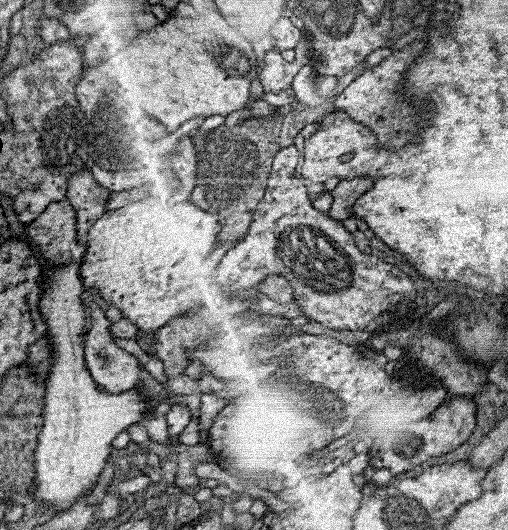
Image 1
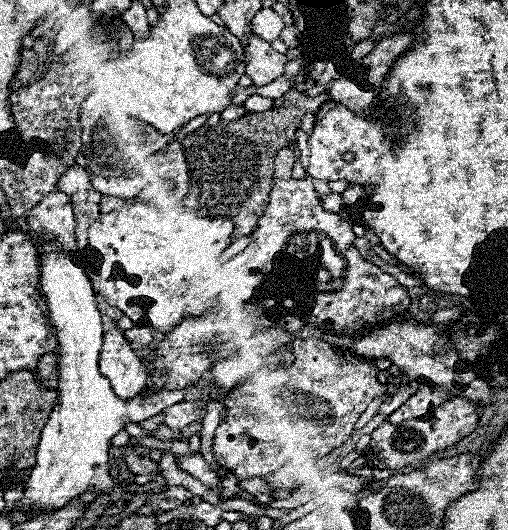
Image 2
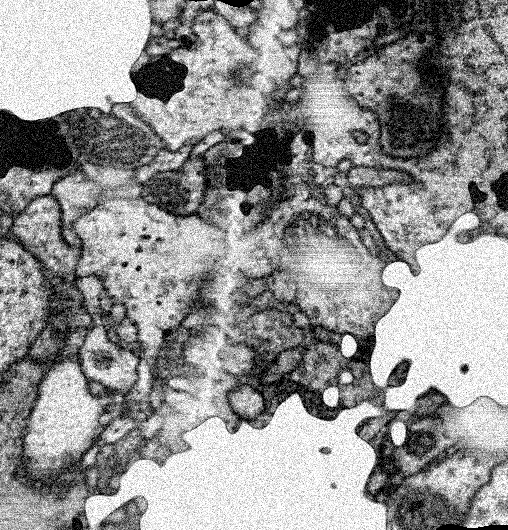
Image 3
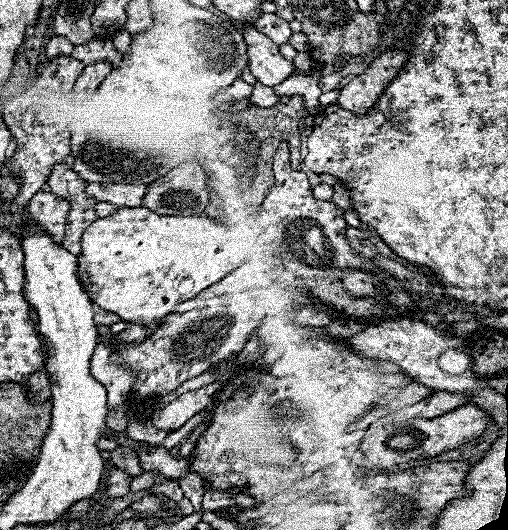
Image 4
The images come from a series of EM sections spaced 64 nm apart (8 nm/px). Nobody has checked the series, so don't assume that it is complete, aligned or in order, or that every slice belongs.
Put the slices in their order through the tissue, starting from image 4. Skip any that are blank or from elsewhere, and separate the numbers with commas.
4, 2, 1, 3

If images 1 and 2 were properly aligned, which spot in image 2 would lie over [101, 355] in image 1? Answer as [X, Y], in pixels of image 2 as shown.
[116, 359]

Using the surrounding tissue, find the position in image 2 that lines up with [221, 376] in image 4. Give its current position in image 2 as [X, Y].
[232, 380]

